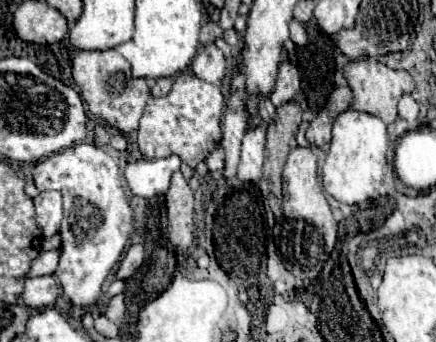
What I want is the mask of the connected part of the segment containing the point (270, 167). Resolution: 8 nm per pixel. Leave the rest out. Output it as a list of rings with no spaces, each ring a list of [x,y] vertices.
[[[295,102],[279,106],[275,110],[275,118],[269,122],[267,146],[263,150],[263,172],[265,162],[265,178],[271,180],[275,196],[281,194],[281,170],[289,154],[289,142],[295,138],[299,122],[301,122],[301,106]]]

